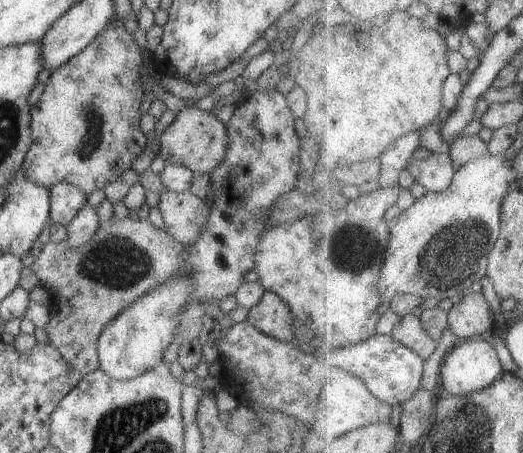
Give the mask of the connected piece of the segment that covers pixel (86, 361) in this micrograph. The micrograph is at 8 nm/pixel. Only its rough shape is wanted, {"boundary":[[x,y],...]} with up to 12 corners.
{"boundary":[[100,221],[29,269],[58,293],[44,331],[82,378],[102,327],[170,279],[184,244]]}

